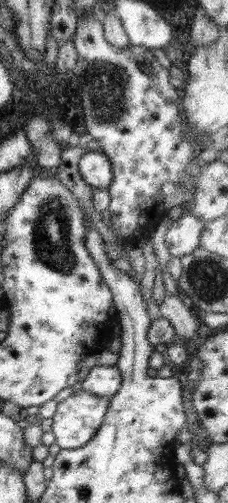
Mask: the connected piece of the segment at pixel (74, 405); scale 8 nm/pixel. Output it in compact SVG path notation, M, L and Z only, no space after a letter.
M81 389L57 403L51 433L60 450L85 445L101 426L109 400Z

